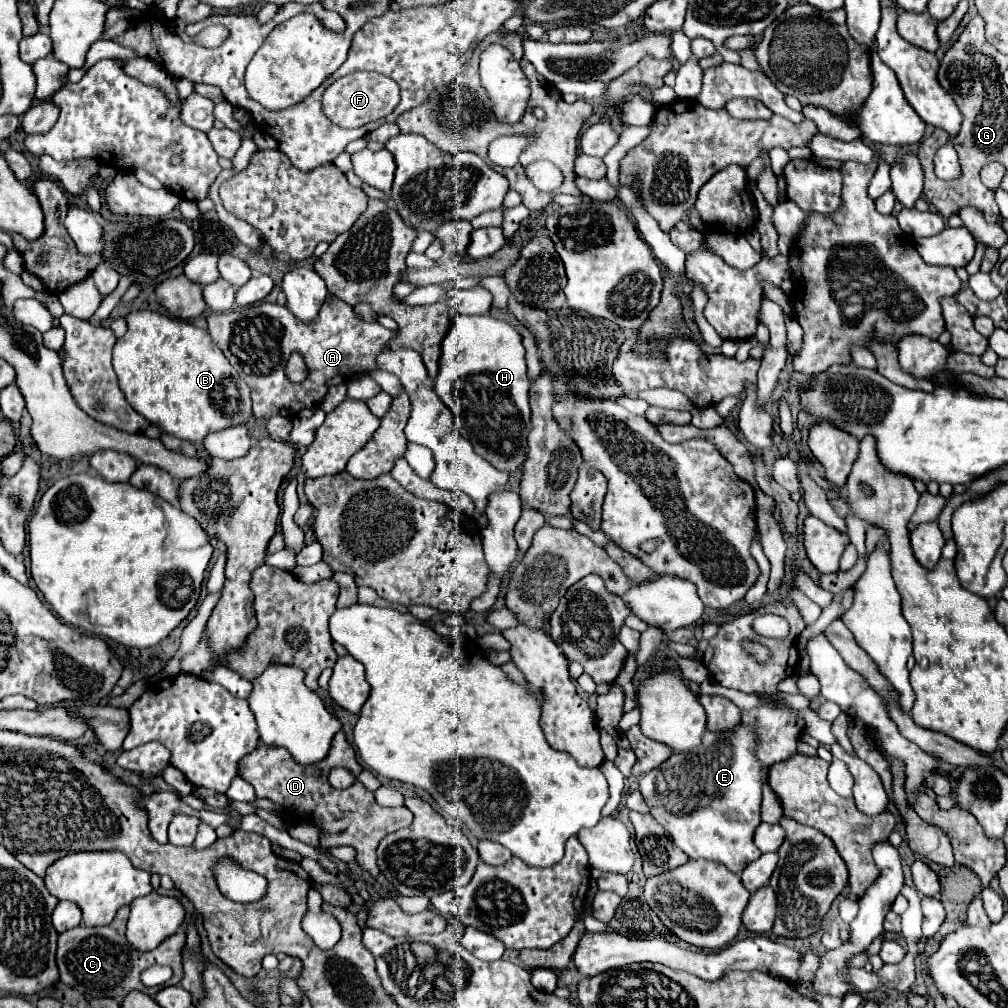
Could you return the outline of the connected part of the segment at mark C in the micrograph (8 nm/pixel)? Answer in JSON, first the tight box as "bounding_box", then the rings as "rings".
{"bounding_box":[56,906,186,1000],"rings":[[[122,906],[118,910],[116,918],[112,920],[112,924],[108,924],[108,926],[98,926],[98,928],[76,926],[58,936],[56,960],[58,960],[58,968],[60,968],[60,978],[66,986],[72,986],[72,988],[80,986],[82,992],[86,992],[90,996],[108,996],[108,998],[116,998],[116,1000],[122,1000],[132,990],[140,990],[140,992],[154,996],[164,986],[146,988],[140,982],[140,972],[154,964],[164,964],[174,970],[174,976],[168,980],[168,986],[174,986],[180,982],[180,978],[184,974],[182,972],[182,948],[186,944],[186,932],[180,928],[180,932],[166,938],[162,942],[162,946],[158,946],[156,950],[152,950],[148,954],[140,954],[140,952],[132,950],[132,946],[128,946],[128,940],[126,940],[124,930],[126,930],[128,914],[130,914],[130,906]]]}

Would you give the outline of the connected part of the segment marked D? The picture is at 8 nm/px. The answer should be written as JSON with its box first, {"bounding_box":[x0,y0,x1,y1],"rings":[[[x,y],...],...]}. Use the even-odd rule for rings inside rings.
{"bounding_box":[240,732,412,878],"rings":[[[344,732],[336,734],[328,758],[324,758],[324,762],[318,762],[316,766],[296,766],[288,750],[276,748],[276,746],[258,746],[240,762],[242,776],[254,786],[258,798],[268,798],[276,804],[282,804],[286,808],[284,814],[290,820],[290,824],[292,824],[292,808],[294,808],[294,822],[310,822],[310,824],[320,826],[322,848],[352,846],[358,852],[356,854],[358,866],[376,878],[380,874],[376,866],[378,842],[386,834],[408,826],[412,822],[412,812],[406,806],[398,806],[398,808],[380,806],[374,800],[374,794],[360,782],[354,782],[346,790],[332,788],[328,782],[328,772],[336,766],[348,768],[354,776],[362,772],[362,766],[356,762],[354,750],[346,742]],[[328,842],[338,842],[338,844],[328,844]]]}

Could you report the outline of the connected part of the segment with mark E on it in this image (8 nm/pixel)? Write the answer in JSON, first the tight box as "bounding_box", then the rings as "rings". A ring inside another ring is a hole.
{"bounding_box":[640,724,768,874],"rings":[[[738,724],[726,732],[706,732],[702,744],[692,752],[672,754],[658,768],[640,778],[640,792],[650,806],[650,814],[664,826],[672,842],[690,858],[718,860],[734,874],[740,874],[752,860],[760,858],[754,844],[754,830],[760,824],[762,786],[768,782],[768,766],[756,758],[758,734],[752,726]]]}

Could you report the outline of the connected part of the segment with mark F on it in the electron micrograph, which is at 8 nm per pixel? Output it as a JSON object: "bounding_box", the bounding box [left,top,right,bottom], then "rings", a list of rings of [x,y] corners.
{"bounding_box":[322,72,398,128],"rings":[[[354,72],[350,76],[338,78],[324,90],[322,112],[330,122],[340,128],[360,128],[372,120],[386,118],[398,106],[398,86],[388,76],[378,72]]]}

